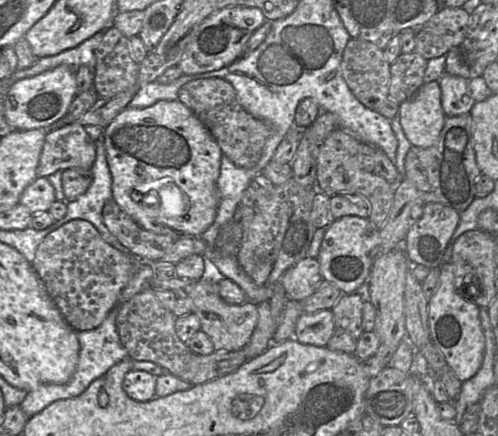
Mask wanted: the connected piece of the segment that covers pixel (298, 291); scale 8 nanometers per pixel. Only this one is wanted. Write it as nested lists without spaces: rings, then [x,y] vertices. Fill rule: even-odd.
[[[306,257],[286,270],[278,281],[289,300],[301,301],[312,295],[322,280],[317,258]]]

